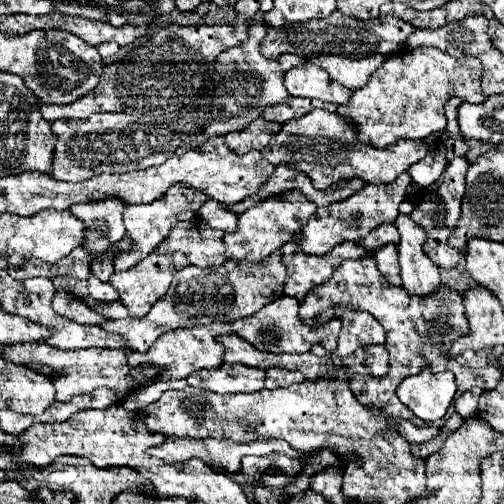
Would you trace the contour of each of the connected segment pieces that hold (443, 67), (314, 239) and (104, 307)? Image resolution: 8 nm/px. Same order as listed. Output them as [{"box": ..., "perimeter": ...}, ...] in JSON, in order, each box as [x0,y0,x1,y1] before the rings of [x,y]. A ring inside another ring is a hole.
[{"box":[338,48,486,148],"perimeter":[[[416,48],[410,52],[400,52],[390,56],[368,80],[368,84],[364,88],[354,90],[354,96],[338,106],[338,114],[340,116],[348,116],[354,120],[354,124],[358,126],[358,136],[362,142],[374,146],[374,148],[384,148],[394,144],[396,140],[402,138],[410,138],[410,140],[420,140],[420,138],[428,138],[436,132],[442,132],[446,128],[446,116],[444,116],[444,104],[452,98],[458,96],[466,102],[484,102],[486,96],[480,88],[482,82],[482,68],[480,68],[480,60],[476,60],[476,56],[464,56],[464,58],[452,58],[446,52],[440,52],[436,48]]]},{"box":[294,172,412,254],"perimeter":[[[402,172],[392,184],[378,184],[378,186],[368,184],[344,202],[336,202],[326,208],[318,208],[318,212],[308,220],[302,234],[298,234],[294,238],[294,242],[300,244],[302,250],[308,254],[328,254],[334,246],[338,246],[346,240],[354,242],[384,222],[394,224],[398,218],[398,206],[400,206],[400,202],[404,202],[406,188],[410,184],[412,184],[412,178],[408,176],[408,172]]]},{"box":[94,302,128,318],"perimeter":[[[110,302],[110,304],[98,304],[94,306],[94,310],[98,314],[102,314],[104,318],[126,318],[128,312],[120,302]]]}]

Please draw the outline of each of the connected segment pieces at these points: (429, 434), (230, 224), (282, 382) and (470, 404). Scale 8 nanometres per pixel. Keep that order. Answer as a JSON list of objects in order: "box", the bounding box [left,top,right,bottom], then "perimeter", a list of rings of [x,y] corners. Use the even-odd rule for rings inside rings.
[{"box":[398,420,440,444],"perimeter":[[[400,420],[398,424],[398,432],[400,436],[404,436],[410,444],[424,444],[432,438],[436,438],[440,434],[440,428],[432,428],[432,426],[414,426],[408,420]]]},{"box":[198,200,236,232],"perimeter":[[[208,200],[198,214],[212,228],[220,228],[224,232],[236,232],[236,214],[224,210],[222,204],[218,204],[216,200]]]},{"box":[266,368,304,388],"perimeter":[[[270,368],[270,370],[266,370],[266,388],[290,386],[294,382],[304,382],[304,374],[302,372],[282,370],[282,368]]]},{"box":[456,388,482,418],"perimeter":[[[472,388],[472,390],[464,392],[464,394],[456,400],[456,412],[458,412],[462,418],[472,418],[472,416],[476,416],[480,394],[482,394],[480,388]]]}]

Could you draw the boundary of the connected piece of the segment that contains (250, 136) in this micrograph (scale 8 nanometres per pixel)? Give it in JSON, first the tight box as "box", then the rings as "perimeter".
{"box":[226,118,280,154],"perimeter":[[[264,118],[254,120],[248,128],[240,130],[240,132],[230,132],[226,134],[226,144],[232,152],[236,154],[246,154],[248,150],[262,150],[268,146],[268,140],[272,140],[272,136],[276,132],[280,132],[280,124],[272,124]]]}

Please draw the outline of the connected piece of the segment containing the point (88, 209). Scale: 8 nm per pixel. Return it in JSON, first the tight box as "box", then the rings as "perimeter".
{"box":[70,198,126,254],"perimeter":[[[108,198],[104,202],[74,204],[70,212],[86,224],[86,250],[92,254],[102,254],[112,244],[116,244],[126,228],[122,224],[124,204],[118,198]]]}

